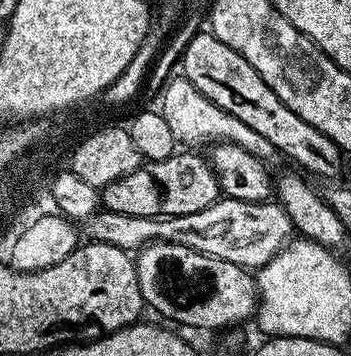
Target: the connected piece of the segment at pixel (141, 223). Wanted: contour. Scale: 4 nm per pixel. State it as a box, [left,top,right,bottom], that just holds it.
[87,198,295,270]

